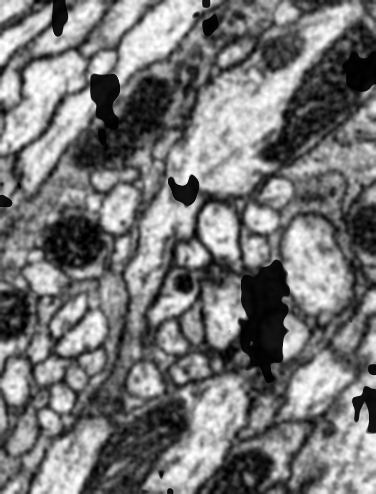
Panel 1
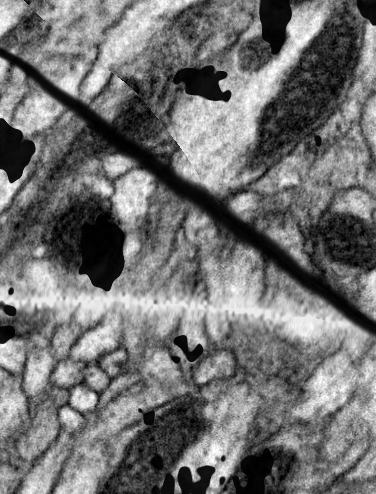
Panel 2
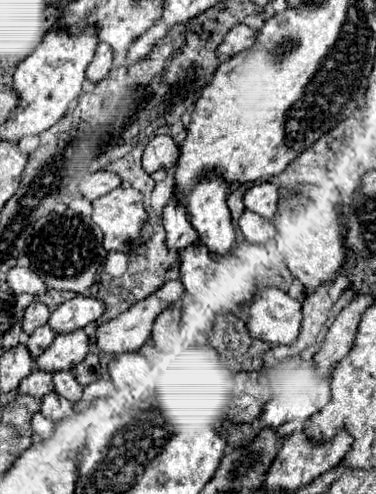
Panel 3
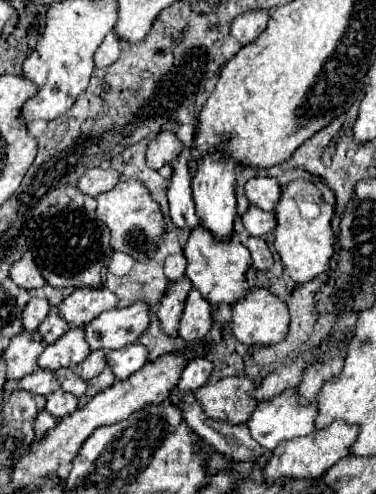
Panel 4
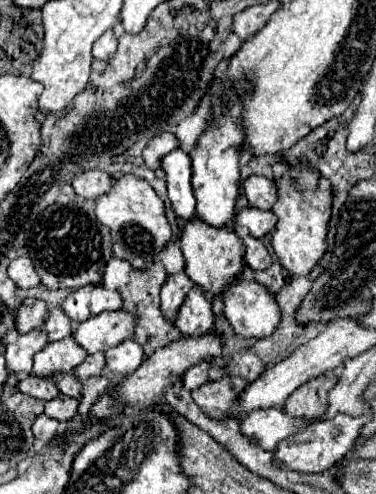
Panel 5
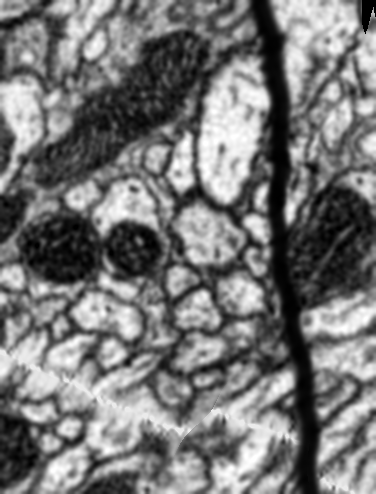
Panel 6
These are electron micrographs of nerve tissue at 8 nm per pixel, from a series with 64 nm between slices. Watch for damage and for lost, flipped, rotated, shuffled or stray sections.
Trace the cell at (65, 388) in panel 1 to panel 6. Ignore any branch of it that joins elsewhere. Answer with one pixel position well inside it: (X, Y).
(71, 427)

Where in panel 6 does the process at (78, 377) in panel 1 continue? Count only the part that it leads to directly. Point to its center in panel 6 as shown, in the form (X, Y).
(70, 402)

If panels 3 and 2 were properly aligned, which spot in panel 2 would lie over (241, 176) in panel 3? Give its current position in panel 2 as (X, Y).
(217, 184)

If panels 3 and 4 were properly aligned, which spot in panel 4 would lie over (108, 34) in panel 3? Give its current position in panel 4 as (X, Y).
(114, 28)

